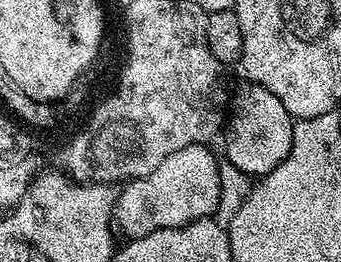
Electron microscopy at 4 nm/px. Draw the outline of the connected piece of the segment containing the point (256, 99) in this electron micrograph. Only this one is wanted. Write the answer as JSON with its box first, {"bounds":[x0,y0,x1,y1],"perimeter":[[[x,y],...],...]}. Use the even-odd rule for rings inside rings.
{"bounds":[224,83,295,179],"perimeter":[[[242,83],[239,86],[235,93],[233,90],[228,101],[228,116],[224,121],[224,137],[227,137],[224,157],[241,173],[254,179],[261,179],[288,155],[292,147],[295,118],[290,116],[284,103],[280,103],[280,99],[272,95],[272,91],[249,83]]]}

